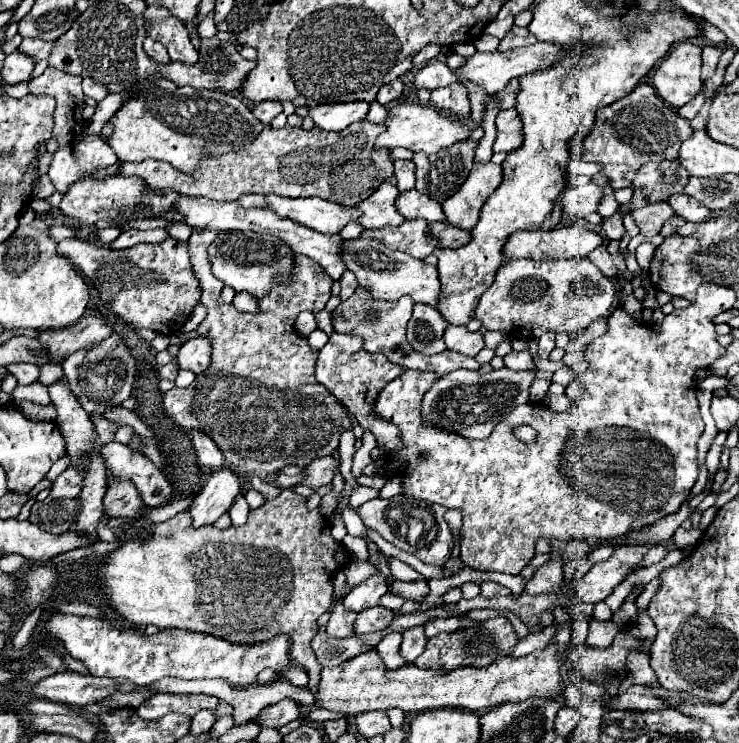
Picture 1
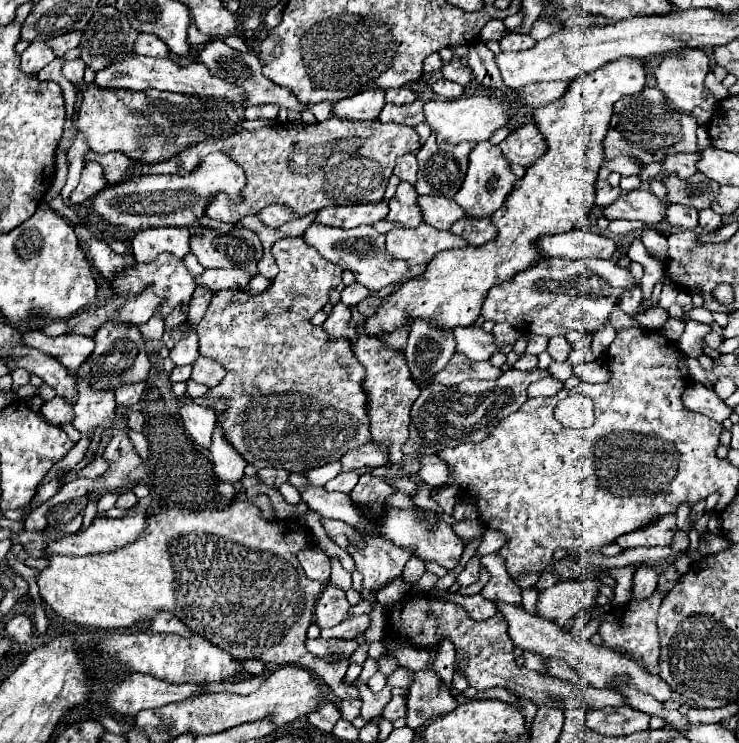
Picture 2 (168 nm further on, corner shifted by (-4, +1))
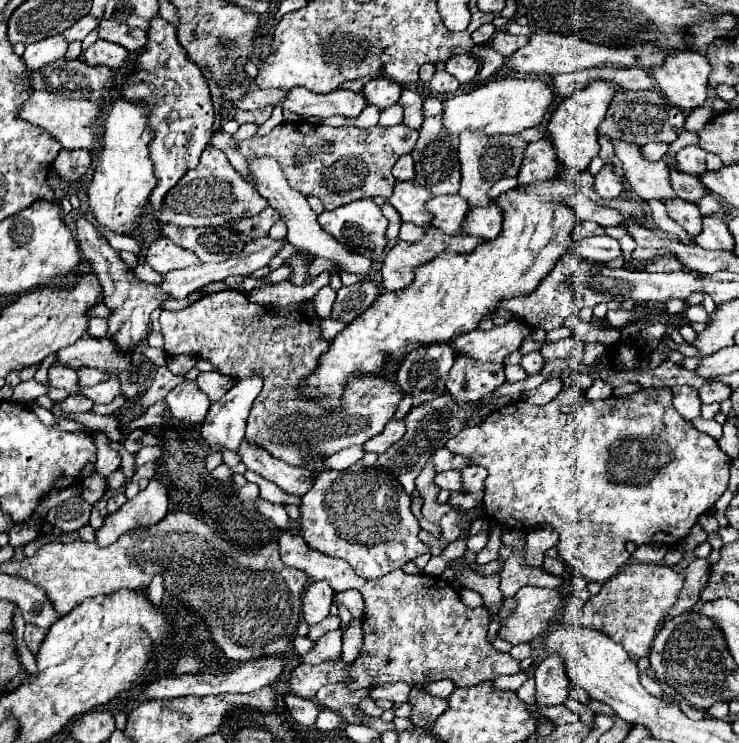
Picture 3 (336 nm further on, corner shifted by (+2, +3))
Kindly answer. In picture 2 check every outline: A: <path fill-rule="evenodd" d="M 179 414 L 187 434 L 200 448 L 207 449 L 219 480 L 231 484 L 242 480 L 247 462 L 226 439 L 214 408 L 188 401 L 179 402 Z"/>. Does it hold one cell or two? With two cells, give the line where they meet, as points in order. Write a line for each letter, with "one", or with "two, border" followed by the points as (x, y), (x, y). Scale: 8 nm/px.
A: two, border (218, 423), (210, 432), (208, 450)

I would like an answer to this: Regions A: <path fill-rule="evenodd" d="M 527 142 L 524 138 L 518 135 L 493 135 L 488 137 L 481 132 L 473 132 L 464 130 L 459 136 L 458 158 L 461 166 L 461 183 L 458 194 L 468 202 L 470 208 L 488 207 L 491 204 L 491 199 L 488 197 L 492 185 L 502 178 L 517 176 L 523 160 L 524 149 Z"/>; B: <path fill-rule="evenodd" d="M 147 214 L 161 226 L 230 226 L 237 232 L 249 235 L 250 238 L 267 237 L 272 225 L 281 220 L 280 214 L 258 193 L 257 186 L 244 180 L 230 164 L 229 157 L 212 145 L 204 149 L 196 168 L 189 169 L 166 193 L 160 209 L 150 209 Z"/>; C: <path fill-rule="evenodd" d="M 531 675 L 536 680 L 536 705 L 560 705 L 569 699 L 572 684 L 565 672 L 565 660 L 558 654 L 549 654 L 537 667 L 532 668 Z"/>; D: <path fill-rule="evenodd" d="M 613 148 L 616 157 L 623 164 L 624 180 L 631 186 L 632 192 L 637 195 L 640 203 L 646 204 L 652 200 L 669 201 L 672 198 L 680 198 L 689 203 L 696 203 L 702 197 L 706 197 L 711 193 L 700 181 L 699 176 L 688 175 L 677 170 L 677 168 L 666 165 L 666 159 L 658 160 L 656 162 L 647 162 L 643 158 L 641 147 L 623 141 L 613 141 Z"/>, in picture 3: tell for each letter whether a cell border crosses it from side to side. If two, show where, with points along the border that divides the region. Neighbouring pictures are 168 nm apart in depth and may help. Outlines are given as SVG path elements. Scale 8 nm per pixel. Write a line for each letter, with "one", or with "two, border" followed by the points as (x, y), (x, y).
A: one
B: two, border (268, 206), (254, 215), (243, 216), (229, 225)
C: one
D: two, border (670, 165), (668, 168), (669, 181), (677, 197)

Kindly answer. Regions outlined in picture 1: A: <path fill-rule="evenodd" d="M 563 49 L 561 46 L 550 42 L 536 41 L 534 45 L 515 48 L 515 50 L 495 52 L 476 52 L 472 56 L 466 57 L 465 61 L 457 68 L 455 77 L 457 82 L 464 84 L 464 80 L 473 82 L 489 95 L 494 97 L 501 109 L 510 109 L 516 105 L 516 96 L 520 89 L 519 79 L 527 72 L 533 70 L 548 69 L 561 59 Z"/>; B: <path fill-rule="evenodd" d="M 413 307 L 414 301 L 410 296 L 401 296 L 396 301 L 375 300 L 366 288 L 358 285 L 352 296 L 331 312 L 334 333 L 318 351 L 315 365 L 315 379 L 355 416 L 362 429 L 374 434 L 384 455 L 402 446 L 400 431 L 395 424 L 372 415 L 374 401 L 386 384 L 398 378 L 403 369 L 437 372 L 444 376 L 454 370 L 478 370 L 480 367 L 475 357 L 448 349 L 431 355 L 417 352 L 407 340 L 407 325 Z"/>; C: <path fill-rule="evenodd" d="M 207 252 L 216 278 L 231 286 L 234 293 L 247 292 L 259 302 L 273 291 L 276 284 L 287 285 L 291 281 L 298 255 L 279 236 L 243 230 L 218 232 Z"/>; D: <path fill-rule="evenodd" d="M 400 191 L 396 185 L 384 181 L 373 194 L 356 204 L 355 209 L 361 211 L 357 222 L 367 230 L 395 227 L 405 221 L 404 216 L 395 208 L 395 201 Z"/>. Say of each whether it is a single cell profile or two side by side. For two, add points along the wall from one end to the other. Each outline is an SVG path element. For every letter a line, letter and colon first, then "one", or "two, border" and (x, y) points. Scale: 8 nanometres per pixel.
A: two, border (518, 79), (514, 77), (493, 96)
B: two, border (334, 333), (358, 336), (362, 340), (362, 346), (368, 351), (381, 352), (403, 368)
C: one
D: one

